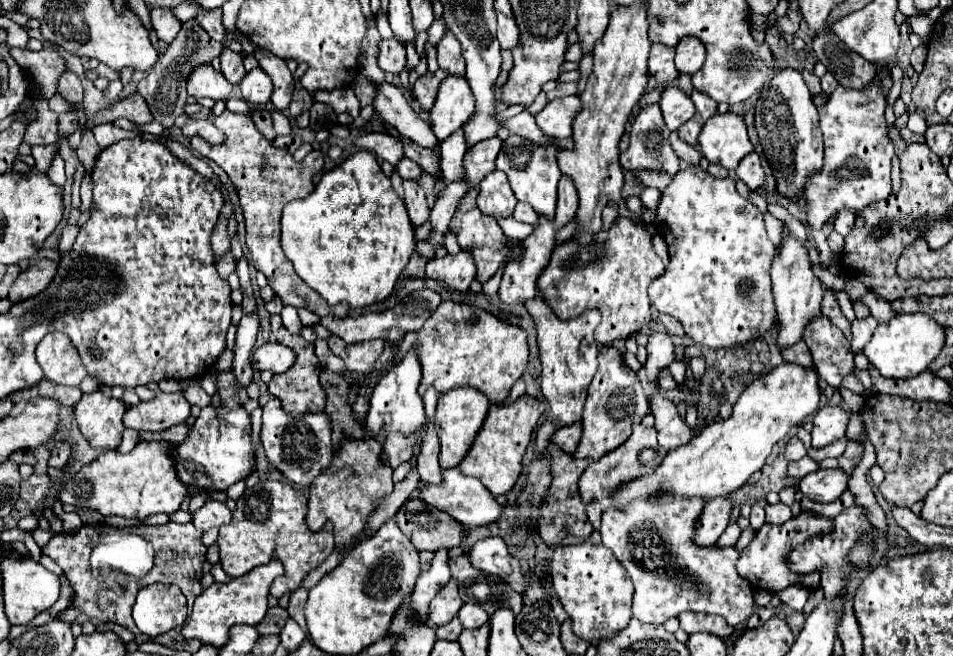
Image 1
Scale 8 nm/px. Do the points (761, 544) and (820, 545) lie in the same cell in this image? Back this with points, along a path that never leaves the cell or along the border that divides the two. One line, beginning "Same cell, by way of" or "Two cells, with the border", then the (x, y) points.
Two cells, with the border (797, 573), (793, 572), (789, 566), (788, 557), (790, 551), (816, 535), (830, 534), (834, 530), (834, 521)

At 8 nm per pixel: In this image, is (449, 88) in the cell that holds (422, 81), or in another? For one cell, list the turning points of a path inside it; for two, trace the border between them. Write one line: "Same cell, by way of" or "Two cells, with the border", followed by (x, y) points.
Two cells, with the border (430, 112), (430, 109), (432, 109), (432, 107), (434, 106), (440, 83), (444, 79), (447, 79), (449, 74)

